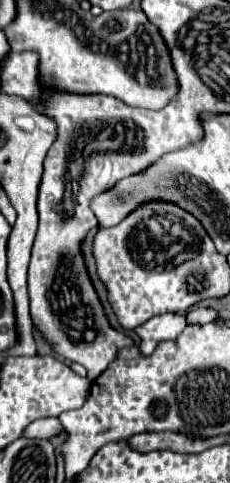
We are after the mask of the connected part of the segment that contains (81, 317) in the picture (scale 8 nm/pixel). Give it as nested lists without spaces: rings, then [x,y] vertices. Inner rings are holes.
[[[42,175],[40,183],[40,205],[48,203],[48,221],[40,225],[30,269],[28,269],[28,293],[30,293],[30,315],[34,321],[34,327],[42,333],[46,343],[50,343],[52,351],[62,355],[68,361],[76,361],[86,367],[88,379],[94,381],[108,363],[116,357],[116,351],[122,347],[134,345],[134,341],[122,333],[116,331],[100,303],[100,297],[88,277],[84,267],[84,257],[80,253],[80,241],[82,241],[82,227],[86,227],[86,233],[96,227],[96,219],[76,219],[76,223],[70,223],[62,227],[60,237],[46,237],[54,235],[54,223],[64,223],[64,217],[60,219],[60,211],[66,197],[66,175]],[[50,199],[50,201],[46,201]]]

